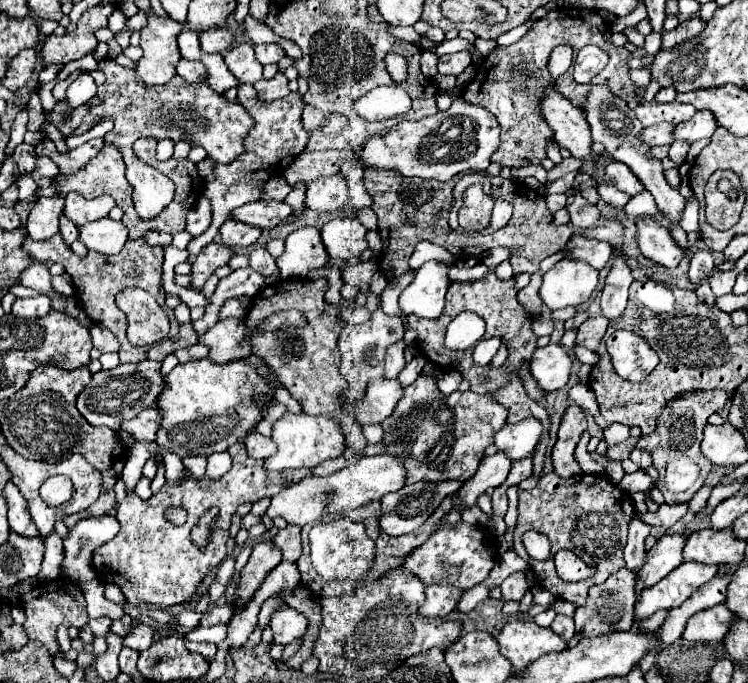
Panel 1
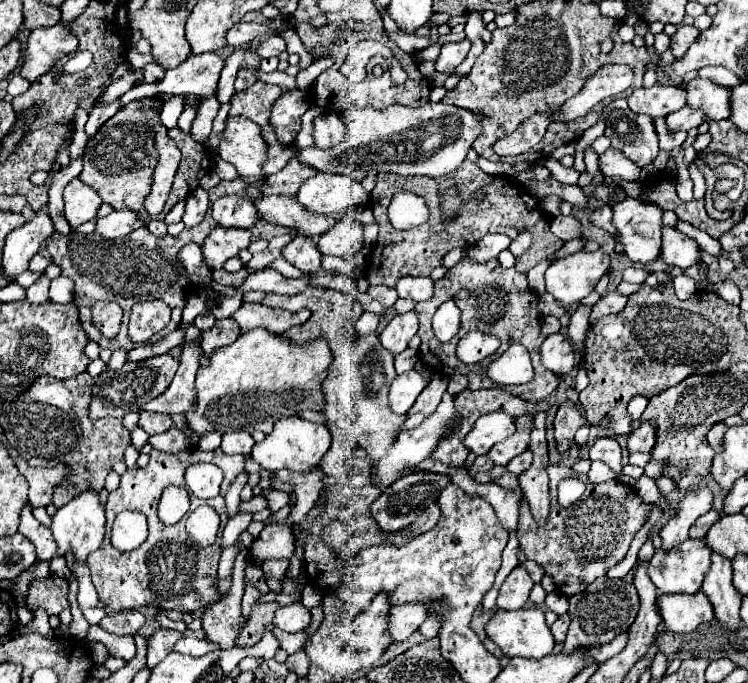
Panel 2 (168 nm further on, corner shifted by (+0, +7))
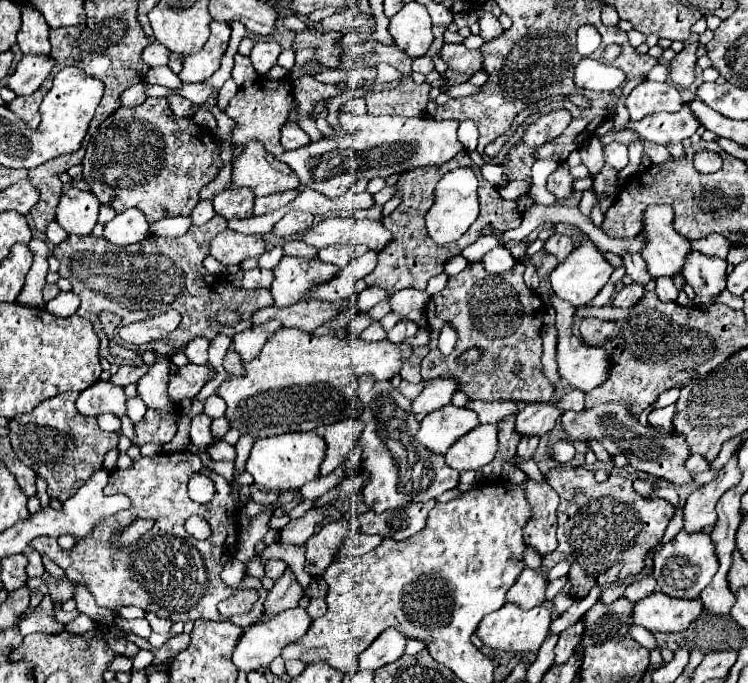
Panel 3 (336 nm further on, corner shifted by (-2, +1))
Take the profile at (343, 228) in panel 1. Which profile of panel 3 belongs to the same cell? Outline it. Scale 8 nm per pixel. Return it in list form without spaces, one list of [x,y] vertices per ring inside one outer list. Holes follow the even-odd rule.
[[[332,245],[332,247],[324,247],[318,251],[320,261],[324,263],[334,263],[340,269],[344,269],[352,259],[358,257],[358,251],[354,245]]]

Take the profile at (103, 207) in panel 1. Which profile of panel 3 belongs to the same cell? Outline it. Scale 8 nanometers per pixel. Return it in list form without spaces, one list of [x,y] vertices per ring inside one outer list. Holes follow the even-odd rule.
[[[68,189],[56,209],[56,221],[66,233],[72,235],[90,235],[98,221],[100,201],[86,191]]]

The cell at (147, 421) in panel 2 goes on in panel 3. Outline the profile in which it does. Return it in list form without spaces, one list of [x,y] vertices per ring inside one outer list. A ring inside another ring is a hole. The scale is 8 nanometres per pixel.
[[[174,407],[170,413],[162,415],[156,409],[148,409],[146,415],[142,417],[142,421],[138,421],[134,425],[134,433],[136,437],[132,439],[132,445],[144,445],[144,443],[156,443],[156,445],[164,445],[168,441],[172,441],[172,437],[176,435],[176,419],[178,419],[178,409]]]

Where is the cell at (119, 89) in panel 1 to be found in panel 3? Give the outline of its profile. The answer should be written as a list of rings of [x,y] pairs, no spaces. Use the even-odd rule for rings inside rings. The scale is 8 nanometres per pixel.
[[[250,141],[234,163],[232,183],[240,187],[250,187],[256,197],[300,187],[294,171],[276,161],[274,155],[270,155],[258,141]]]

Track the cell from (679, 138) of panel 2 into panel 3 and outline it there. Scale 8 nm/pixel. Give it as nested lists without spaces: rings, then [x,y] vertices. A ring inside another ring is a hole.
[[[682,105],[682,109],[676,113],[654,113],[650,117],[644,117],[642,121],[628,121],[622,129],[638,133],[644,141],[666,145],[670,141],[692,137],[698,127],[700,123],[694,117],[690,105]]]

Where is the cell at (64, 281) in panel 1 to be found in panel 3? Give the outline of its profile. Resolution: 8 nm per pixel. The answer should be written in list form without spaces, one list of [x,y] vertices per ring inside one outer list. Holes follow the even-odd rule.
[[[70,291],[70,293],[60,293],[56,299],[48,301],[46,303],[46,309],[58,317],[68,317],[68,315],[74,315],[78,311],[78,297]]]

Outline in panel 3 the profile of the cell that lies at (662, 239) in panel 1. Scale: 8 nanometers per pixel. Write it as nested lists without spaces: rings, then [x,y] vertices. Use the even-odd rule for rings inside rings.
[[[698,251],[686,257],[684,279],[700,297],[700,303],[696,303],[700,309],[710,309],[716,295],[726,289],[726,267],[726,261],[702,255]]]

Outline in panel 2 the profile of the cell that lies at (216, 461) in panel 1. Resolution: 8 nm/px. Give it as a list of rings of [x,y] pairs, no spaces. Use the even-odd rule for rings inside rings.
[[[210,433],[210,435],[204,435],[204,437],[200,439],[198,447],[200,447],[202,451],[214,451],[214,449],[220,447],[220,441],[222,441],[222,435],[218,435],[218,433]]]

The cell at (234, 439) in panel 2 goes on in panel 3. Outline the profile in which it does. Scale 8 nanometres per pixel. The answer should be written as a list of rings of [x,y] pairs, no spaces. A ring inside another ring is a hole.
[[[216,441],[214,445],[208,447],[208,455],[214,461],[234,461],[236,459],[236,449],[234,449],[234,445],[230,445],[226,441]]]

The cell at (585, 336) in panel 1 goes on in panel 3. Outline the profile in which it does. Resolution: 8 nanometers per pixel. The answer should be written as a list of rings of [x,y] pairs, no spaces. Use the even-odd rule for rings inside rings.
[[[630,283],[630,285],[622,287],[622,289],[614,295],[612,305],[614,305],[614,307],[622,307],[622,309],[632,307],[634,303],[638,303],[638,301],[640,301],[640,297],[642,297],[642,295],[644,295],[644,287],[642,287],[642,285],[638,285],[638,283]]]

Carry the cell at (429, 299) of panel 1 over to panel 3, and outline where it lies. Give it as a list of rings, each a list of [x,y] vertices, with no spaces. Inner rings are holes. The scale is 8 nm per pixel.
[[[402,289],[402,291],[394,293],[394,295],[388,299],[388,303],[390,303],[392,313],[398,313],[400,317],[406,317],[410,311],[422,309],[428,299],[430,299],[430,295],[428,295],[426,291]]]

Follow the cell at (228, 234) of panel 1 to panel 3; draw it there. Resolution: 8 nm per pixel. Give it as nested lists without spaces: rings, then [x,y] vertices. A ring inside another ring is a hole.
[[[230,187],[218,195],[214,195],[212,199],[214,209],[218,215],[222,215],[224,219],[232,219],[232,217],[252,217],[252,205],[254,205],[254,193],[252,189],[246,187]]]

